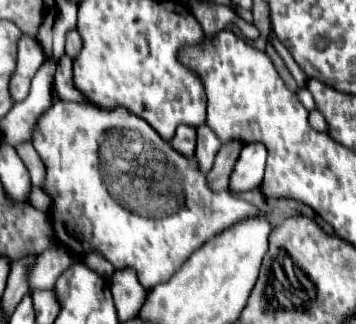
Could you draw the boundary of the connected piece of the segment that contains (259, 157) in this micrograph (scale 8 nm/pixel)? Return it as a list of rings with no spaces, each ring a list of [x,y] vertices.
[[[261,142],[245,144],[231,174],[233,192],[245,192],[257,188],[263,182],[265,160],[267,160],[267,148]]]

